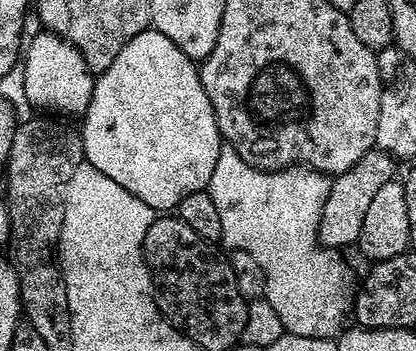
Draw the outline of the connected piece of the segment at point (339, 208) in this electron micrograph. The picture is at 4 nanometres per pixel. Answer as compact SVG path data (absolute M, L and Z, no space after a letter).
M372 150L349 170L340 172L331 180L331 189L325 198L325 206L319 215L317 239L324 248L343 250L346 244L354 245L361 234L361 226L365 222L365 210L369 210L369 202L373 202L373 194L385 186L396 175L396 161L393 157L380 150Z

